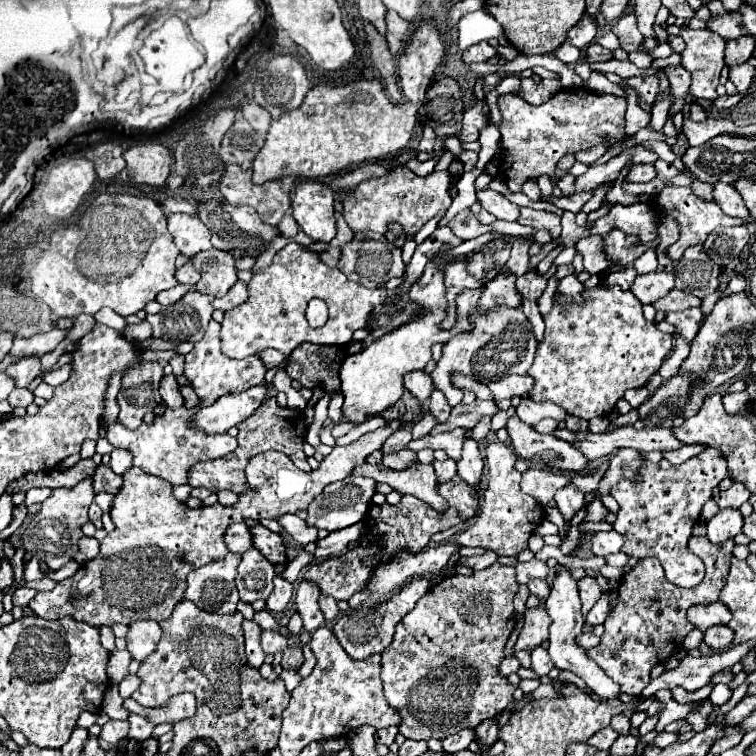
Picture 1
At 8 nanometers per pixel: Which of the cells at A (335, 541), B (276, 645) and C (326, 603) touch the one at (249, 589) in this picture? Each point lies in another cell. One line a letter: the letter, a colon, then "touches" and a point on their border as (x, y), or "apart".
A: apart
B: apart
C: apart

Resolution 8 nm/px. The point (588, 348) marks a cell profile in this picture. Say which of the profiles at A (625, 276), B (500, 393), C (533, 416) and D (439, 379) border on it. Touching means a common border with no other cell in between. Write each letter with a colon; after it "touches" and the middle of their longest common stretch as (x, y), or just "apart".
A: touches (613, 286)
B: touches (533, 382)
C: touches (550, 402)
D: touches (533, 358)

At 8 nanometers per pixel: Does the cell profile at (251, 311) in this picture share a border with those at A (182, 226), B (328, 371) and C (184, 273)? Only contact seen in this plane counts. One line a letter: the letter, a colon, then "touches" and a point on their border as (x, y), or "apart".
A: apart
B: touches (317, 345)
C: apart

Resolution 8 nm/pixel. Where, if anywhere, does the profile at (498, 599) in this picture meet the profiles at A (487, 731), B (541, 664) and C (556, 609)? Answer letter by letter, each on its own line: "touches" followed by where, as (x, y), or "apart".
A: touches (484, 721)
B: apart
C: apart

